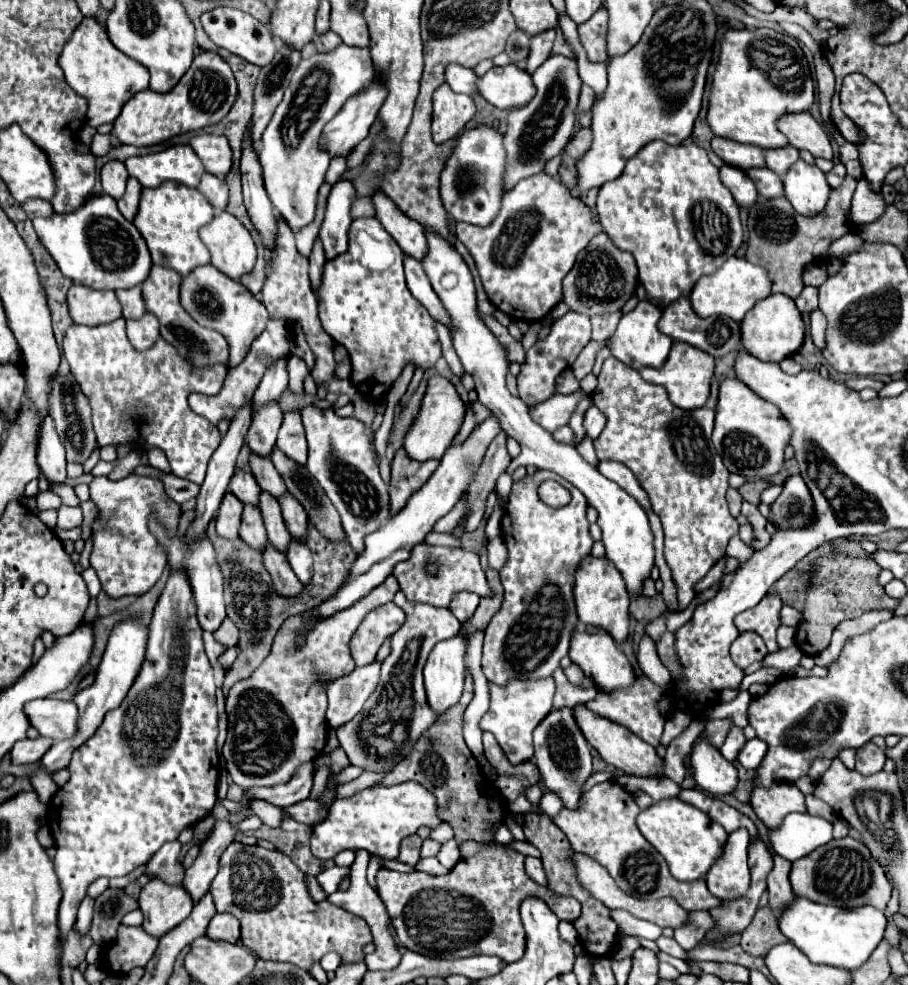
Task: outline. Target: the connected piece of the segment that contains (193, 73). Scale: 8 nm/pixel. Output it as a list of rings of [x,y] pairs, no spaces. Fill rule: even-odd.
[[[201,52],[195,56],[191,68],[183,74],[171,92],[157,94],[151,90],[137,92],[121,110],[113,122],[111,136],[121,144],[131,146],[153,146],[165,142],[171,136],[199,130],[223,120],[237,98],[237,84],[229,64],[217,52]]]

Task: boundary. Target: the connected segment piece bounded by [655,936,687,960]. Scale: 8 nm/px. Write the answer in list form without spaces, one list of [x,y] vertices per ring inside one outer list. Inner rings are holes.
[[[659,936],[659,938],[655,940],[655,944],[659,946],[659,950],[663,950],[663,952],[667,952],[667,954],[671,954],[671,956],[675,956],[675,958],[681,958],[681,960],[687,960],[685,950],[683,950],[683,948],[673,940],[673,938]]]

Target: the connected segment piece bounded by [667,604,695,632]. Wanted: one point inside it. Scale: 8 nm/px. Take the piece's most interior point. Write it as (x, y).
(677, 619)

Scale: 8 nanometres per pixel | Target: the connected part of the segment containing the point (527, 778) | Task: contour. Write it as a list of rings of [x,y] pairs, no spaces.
[[[483,732],[483,746],[489,764],[497,770],[495,786],[507,802],[515,802],[525,788],[539,784],[539,768],[535,768],[531,760],[525,764],[509,764],[509,760],[505,760],[505,752],[501,752],[501,746],[493,736],[489,736],[489,732]]]

